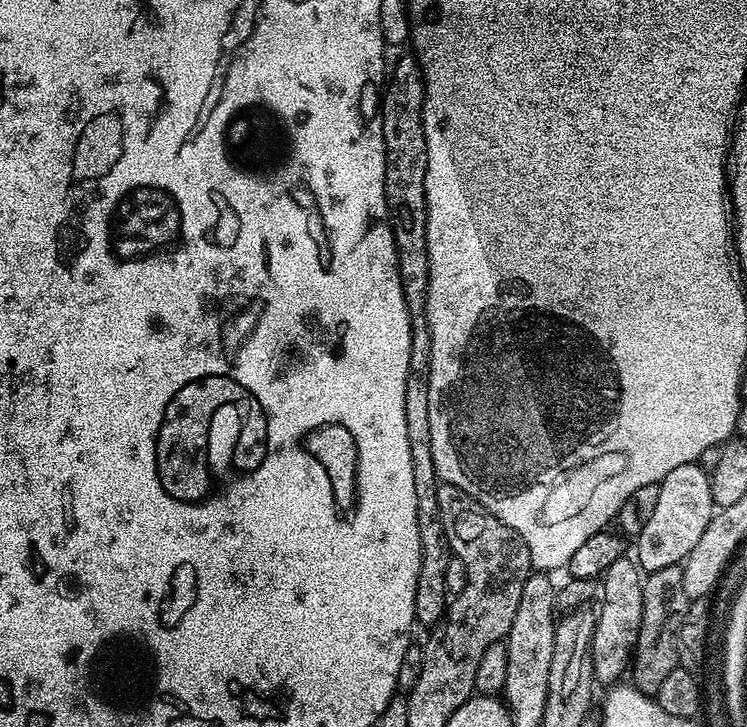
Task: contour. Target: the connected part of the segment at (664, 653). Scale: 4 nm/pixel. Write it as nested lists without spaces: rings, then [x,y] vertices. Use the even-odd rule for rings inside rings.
[[[680,564],[654,570],[644,576],[642,590],[642,626],[638,634],[636,651],[630,665],[631,683],[645,696],[655,697],[658,686],[680,663],[675,635],[679,629],[681,617],[688,611],[690,603],[684,585],[684,569]]]

